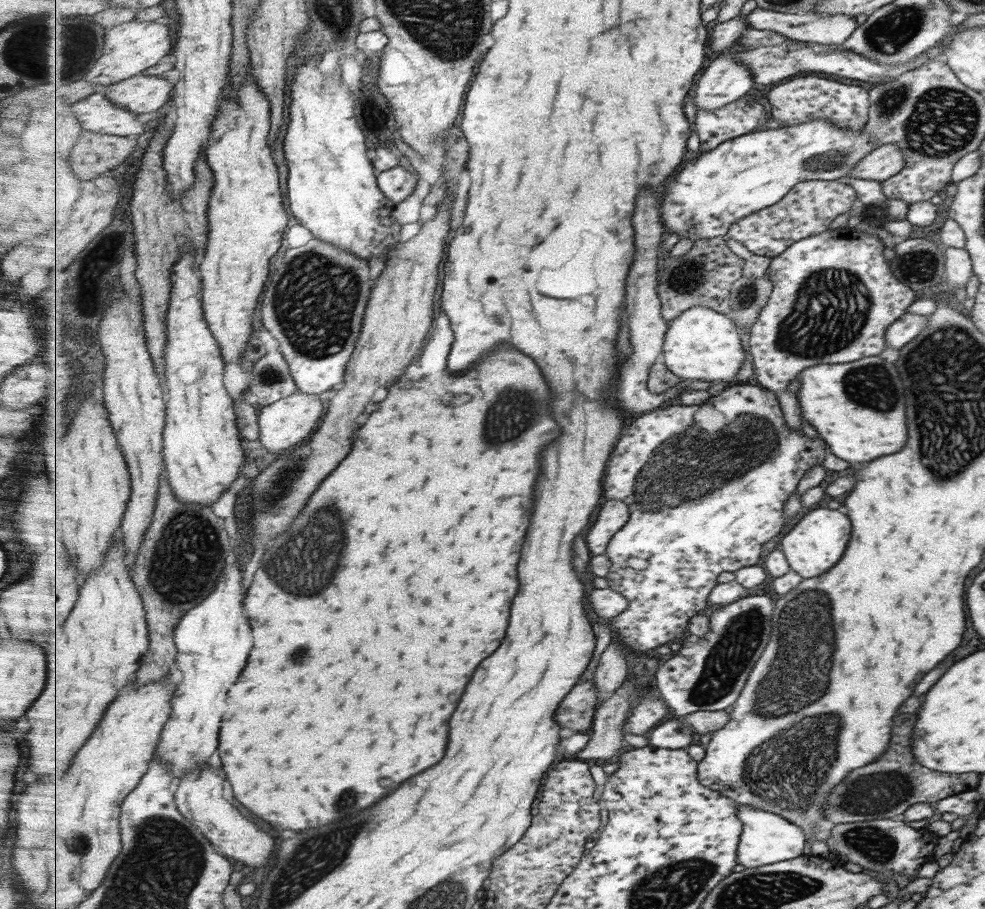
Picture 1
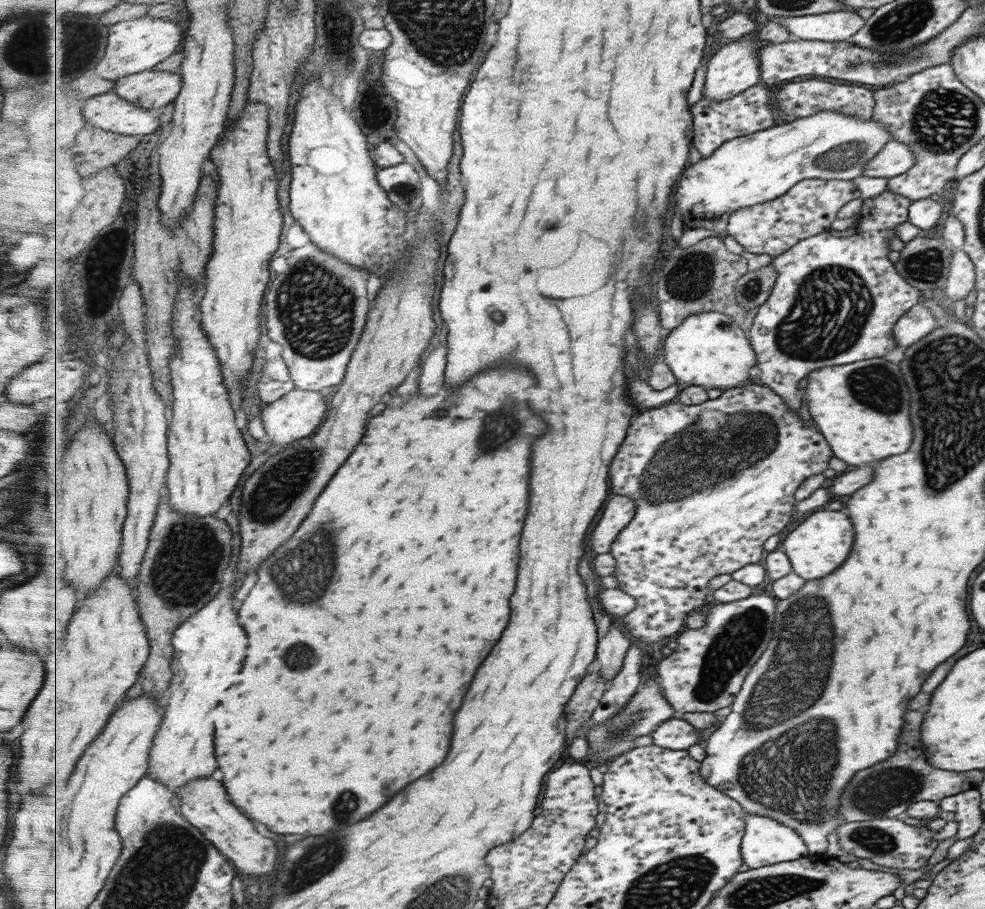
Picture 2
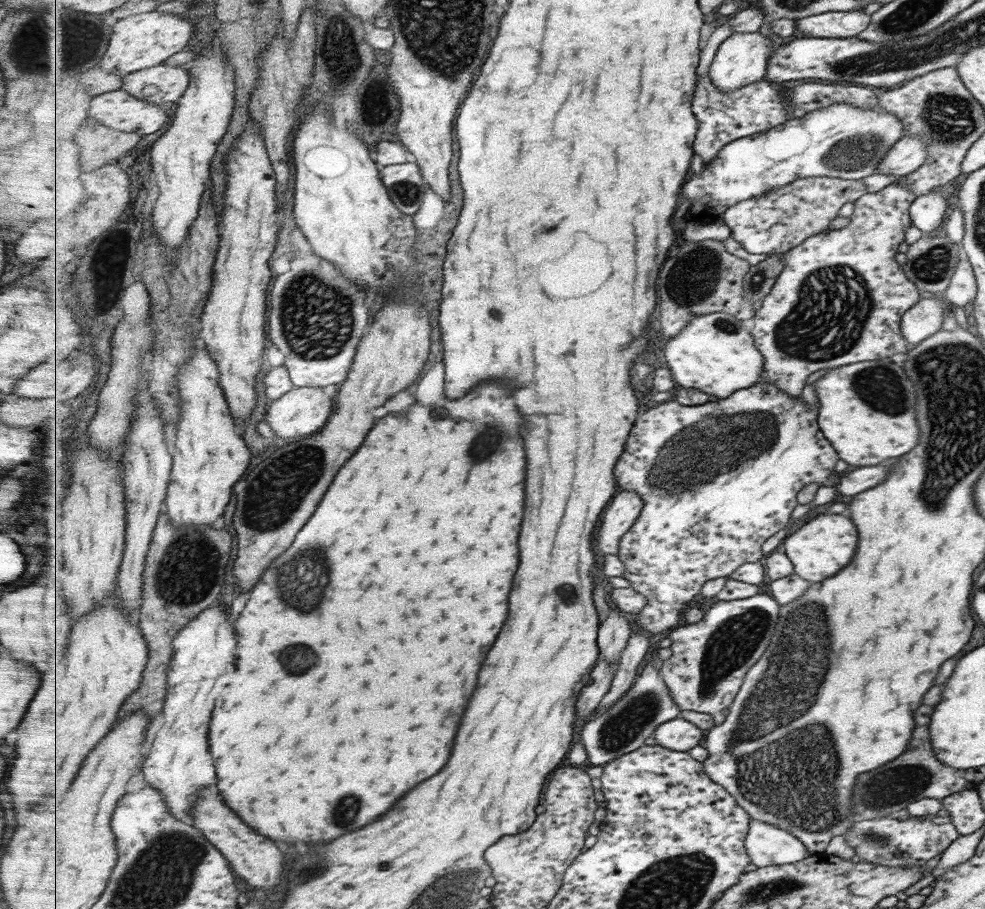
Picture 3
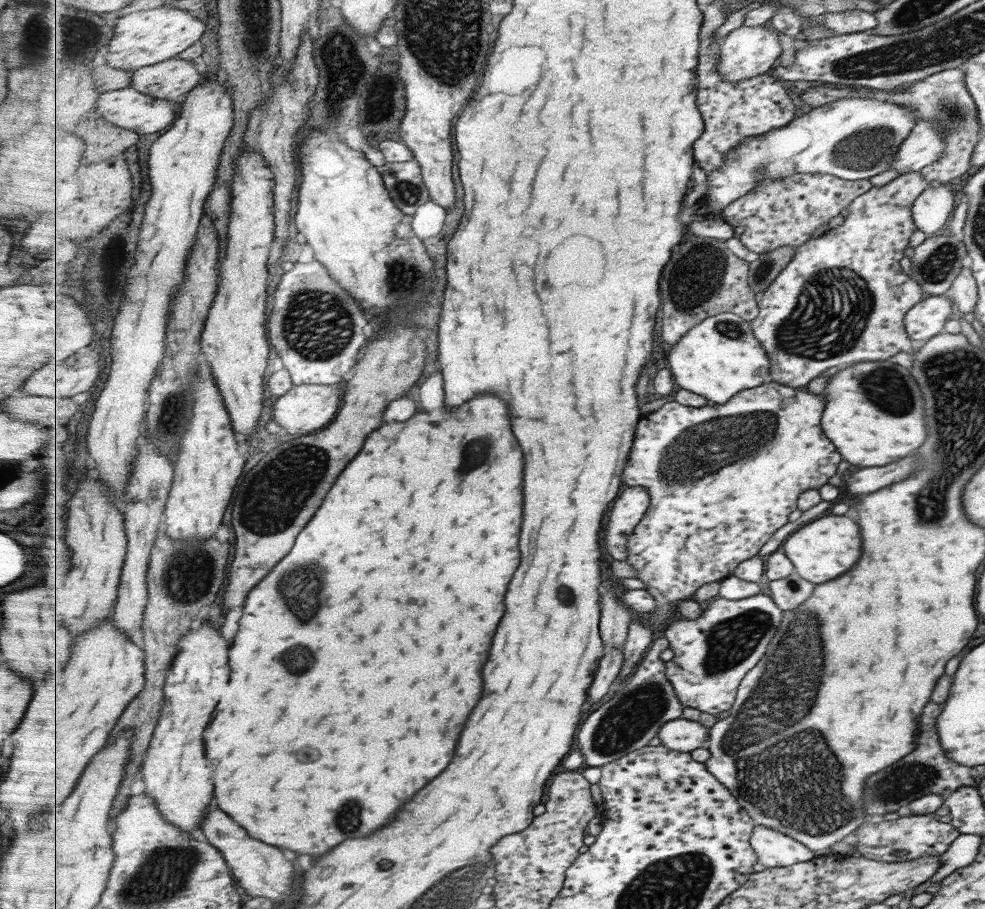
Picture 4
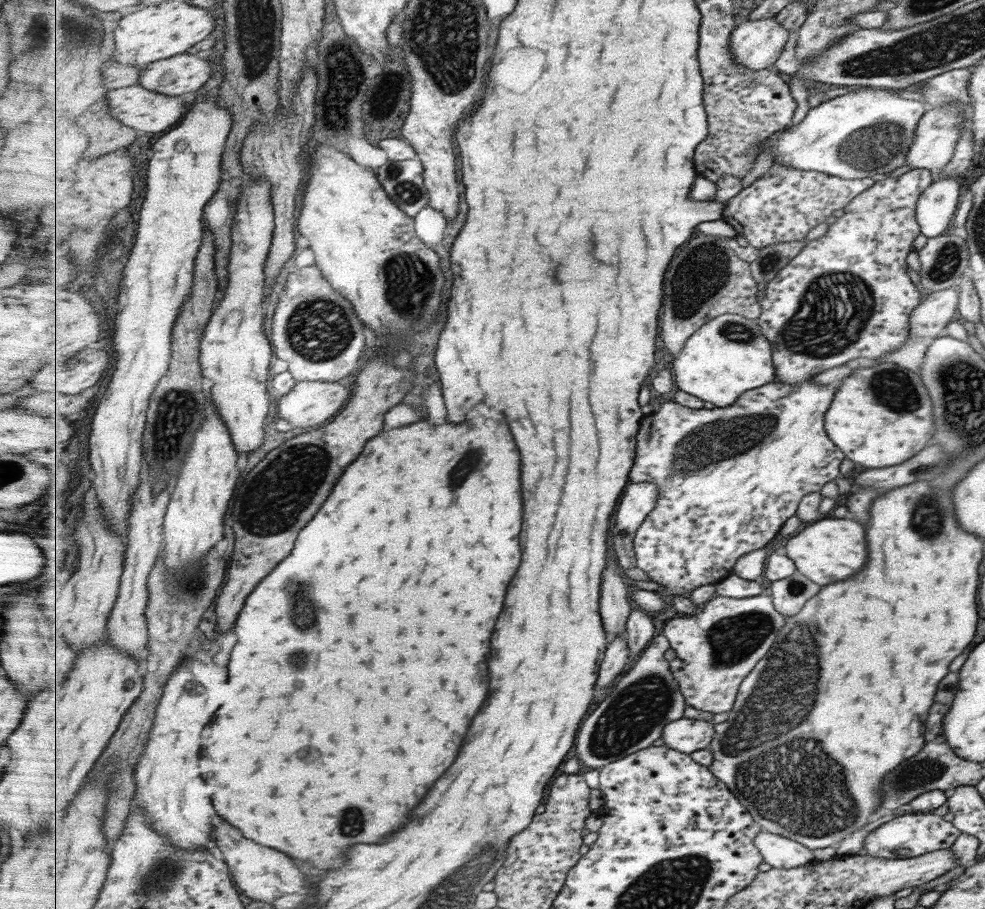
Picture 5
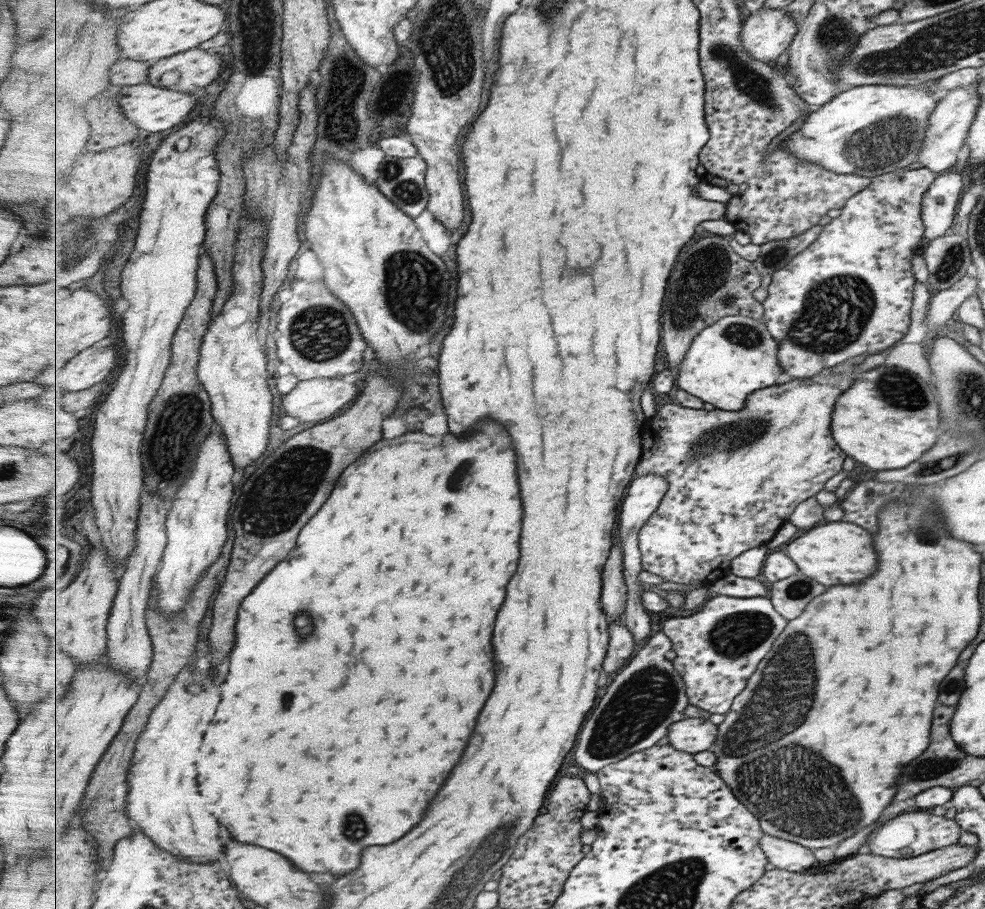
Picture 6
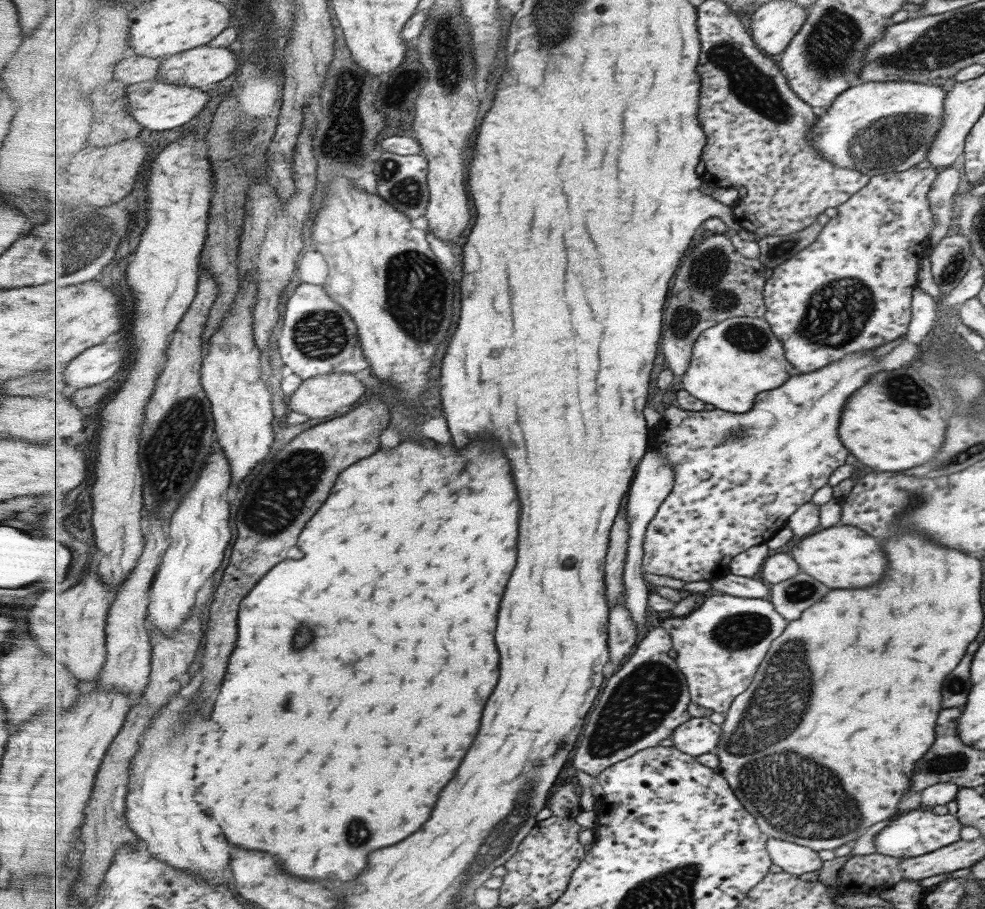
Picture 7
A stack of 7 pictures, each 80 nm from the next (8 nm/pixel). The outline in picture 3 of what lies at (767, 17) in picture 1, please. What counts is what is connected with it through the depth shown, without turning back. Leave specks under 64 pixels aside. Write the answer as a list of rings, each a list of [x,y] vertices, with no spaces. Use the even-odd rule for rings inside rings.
[[[861,11],[824,12],[796,20],[796,28],[812,38],[853,38],[869,24],[870,16]]]

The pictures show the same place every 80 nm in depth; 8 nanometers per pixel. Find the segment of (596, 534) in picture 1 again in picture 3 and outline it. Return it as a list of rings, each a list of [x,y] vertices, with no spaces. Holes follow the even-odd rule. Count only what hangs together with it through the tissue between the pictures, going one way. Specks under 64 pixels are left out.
[[[634,490],[619,491],[605,511],[598,530],[598,548],[604,554],[620,554],[620,542],[641,517],[645,501]]]

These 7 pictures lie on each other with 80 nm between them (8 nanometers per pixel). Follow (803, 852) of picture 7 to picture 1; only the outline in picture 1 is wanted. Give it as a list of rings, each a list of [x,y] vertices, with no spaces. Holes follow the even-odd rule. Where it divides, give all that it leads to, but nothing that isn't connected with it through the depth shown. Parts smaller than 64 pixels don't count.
[[[740,805],[739,817],[741,822],[744,822],[744,833],[740,838],[739,863],[745,868],[757,868],[803,856],[805,842],[808,841],[803,827],[793,824],[788,818],[783,818],[773,811],[761,810],[751,805]]]

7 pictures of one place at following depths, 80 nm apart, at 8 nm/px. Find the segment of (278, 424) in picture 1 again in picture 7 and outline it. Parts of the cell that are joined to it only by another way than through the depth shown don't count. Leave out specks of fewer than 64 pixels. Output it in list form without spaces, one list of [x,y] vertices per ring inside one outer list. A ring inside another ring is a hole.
[[[354,373],[321,374],[304,380],[302,385],[287,397],[286,401],[288,411],[299,412],[307,415],[309,419],[315,420],[315,418],[325,418],[325,416],[333,416],[337,412],[344,412],[347,410],[347,406],[353,406],[364,398],[365,392],[367,392],[365,384]]]

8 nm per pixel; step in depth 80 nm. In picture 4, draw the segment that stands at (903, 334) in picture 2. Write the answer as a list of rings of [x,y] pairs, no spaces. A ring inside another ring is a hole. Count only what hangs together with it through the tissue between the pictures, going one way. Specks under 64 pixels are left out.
[[[949,290],[943,295],[924,295],[903,317],[906,335],[911,341],[926,341],[939,334],[952,307]]]

